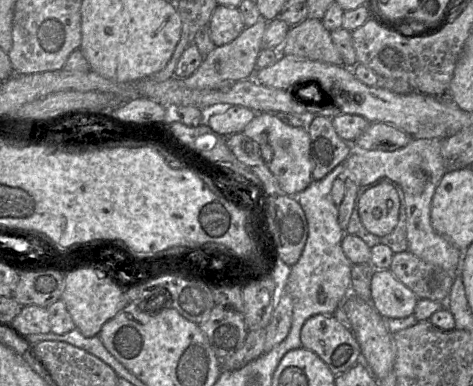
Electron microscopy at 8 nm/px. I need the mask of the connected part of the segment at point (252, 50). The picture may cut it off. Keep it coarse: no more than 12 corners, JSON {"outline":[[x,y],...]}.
{"outline":[[269,21],[216,47],[183,83],[228,88],[253,78]]}

